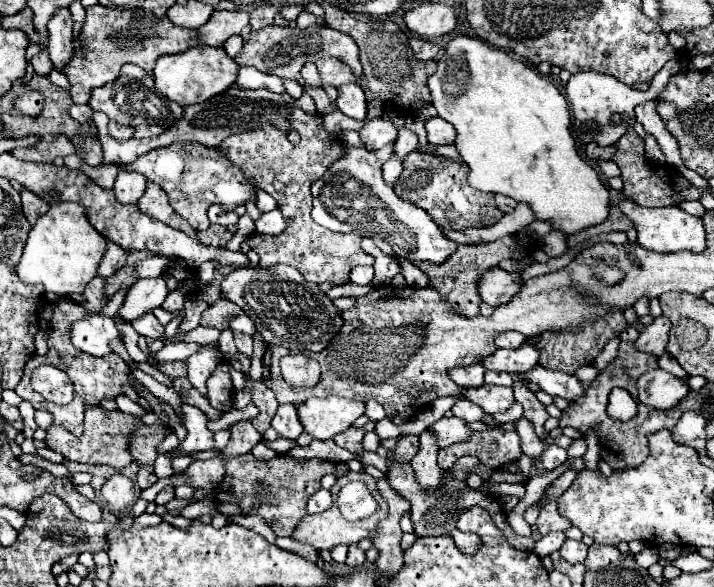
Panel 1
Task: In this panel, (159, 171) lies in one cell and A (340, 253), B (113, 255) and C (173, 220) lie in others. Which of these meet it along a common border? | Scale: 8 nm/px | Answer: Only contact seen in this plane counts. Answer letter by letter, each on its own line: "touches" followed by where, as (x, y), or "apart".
A: touches (238, 166)
B: apart
C: touches (171, 204)

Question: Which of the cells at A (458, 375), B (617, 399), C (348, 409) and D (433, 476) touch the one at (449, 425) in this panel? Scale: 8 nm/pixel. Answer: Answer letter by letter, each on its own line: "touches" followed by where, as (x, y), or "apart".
A: apart
B: apart
C: apart
D: touches (436, 437)

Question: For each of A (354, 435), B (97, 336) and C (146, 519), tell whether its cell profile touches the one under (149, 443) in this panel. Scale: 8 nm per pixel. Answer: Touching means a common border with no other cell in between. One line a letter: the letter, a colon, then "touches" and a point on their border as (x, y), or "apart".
A: apart
B: apart
C: apart

